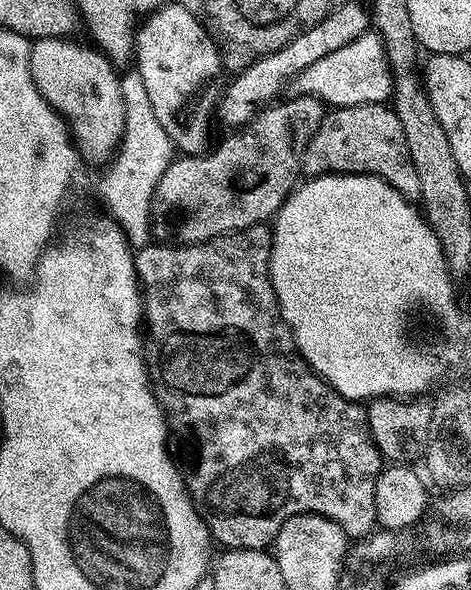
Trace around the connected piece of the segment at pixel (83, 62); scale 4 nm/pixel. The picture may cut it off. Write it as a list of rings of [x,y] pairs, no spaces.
[[[72,38],[63,39],[39,39],[30,46],[31,53],[31,77],[39,89],[39,93],[45,98],[57,114],[65,118],[69,130],[75,140],[77,150],[86,160],[105,159],[116,152],[121,145],[121,138],[125,132],[125,102],[121,92],[121,75],[106,54],[96,46],[84,47],[81,43],[73,43]]]

